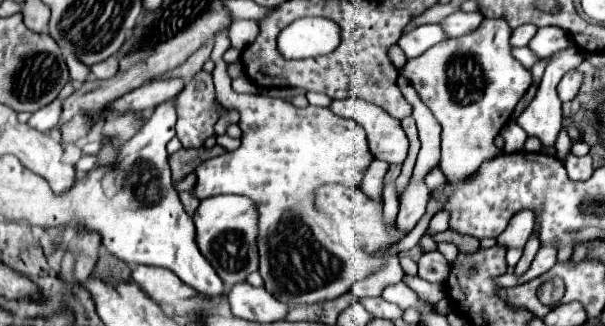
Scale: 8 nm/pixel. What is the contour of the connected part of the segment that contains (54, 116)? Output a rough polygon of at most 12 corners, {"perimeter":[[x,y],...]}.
{"perimeter":[[60,101],[32,113],[28,125],[40,133],[60,121]]}

